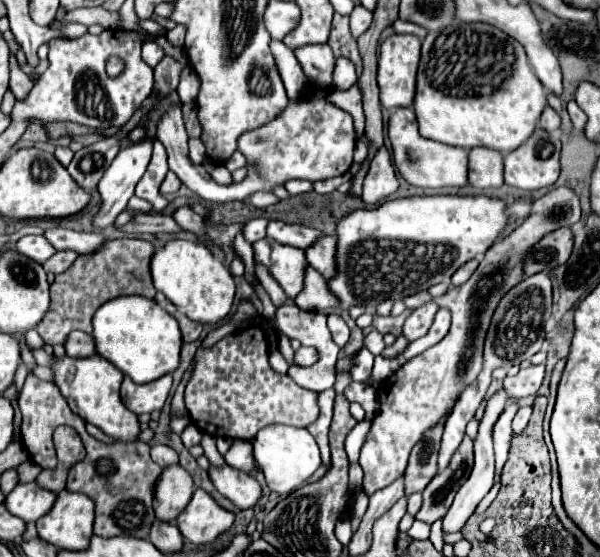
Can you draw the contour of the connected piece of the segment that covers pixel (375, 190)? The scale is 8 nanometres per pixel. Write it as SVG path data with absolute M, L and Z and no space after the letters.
M384 146L378 150L378 154L374 156L372 164L370 164L370 172L364 178L364 192L362 192L362 200L368 206L378 204L380 200L388 198L390 194L394 194L398 190L398 178L396 178L396 169L391 159L389 150Z

